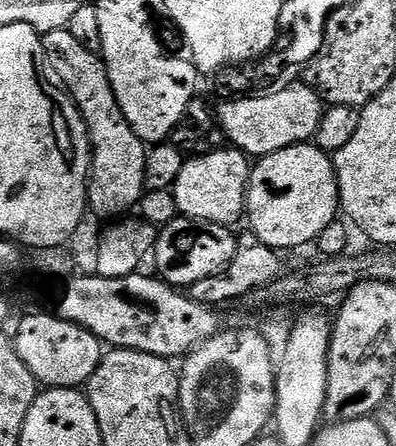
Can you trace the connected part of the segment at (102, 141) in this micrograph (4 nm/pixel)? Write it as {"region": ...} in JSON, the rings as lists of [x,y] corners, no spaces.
{"region":[[[66,28],[44,32],[42,38],[44,65],[77,106],[89,134],[91,174],[87,186],[87,203],[90,211],[103,222],[126,217],[130,213],[127,211],[130,208],[132,211],[138,205],[147,185],[148,145],[137,138],[137,134],[133,134],[125,114],[121,114],[121,106],[117,106],[102,55],[81,46],[81,42],[77,42],[77,38],[73,38]]]}

